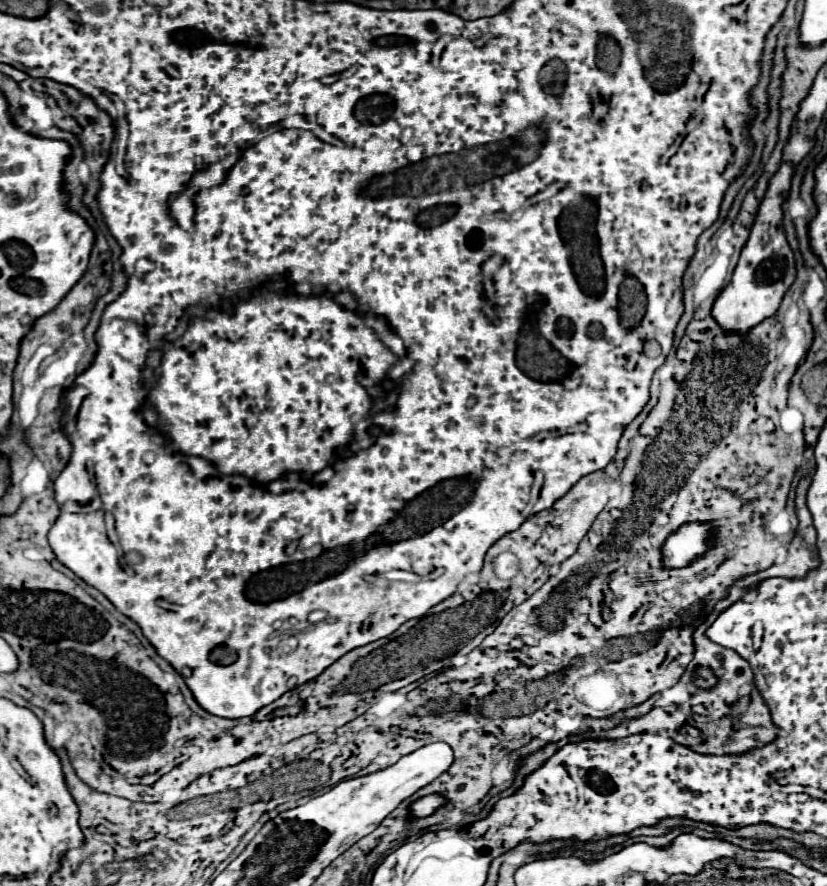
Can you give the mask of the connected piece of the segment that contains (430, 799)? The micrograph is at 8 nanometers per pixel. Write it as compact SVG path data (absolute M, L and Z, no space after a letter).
M443 794L423 796L423 798L415 800L415 802L409 806L409 818L411 818L411 820L417 820L417 818L431 816L439 806L445 806L445 804L447 804L447 798L445 798Z

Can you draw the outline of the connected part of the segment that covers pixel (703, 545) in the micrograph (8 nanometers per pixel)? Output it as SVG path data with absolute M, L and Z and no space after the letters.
M711 522L681 524L661 546L665 568L685 568L715 546L715 526Z

